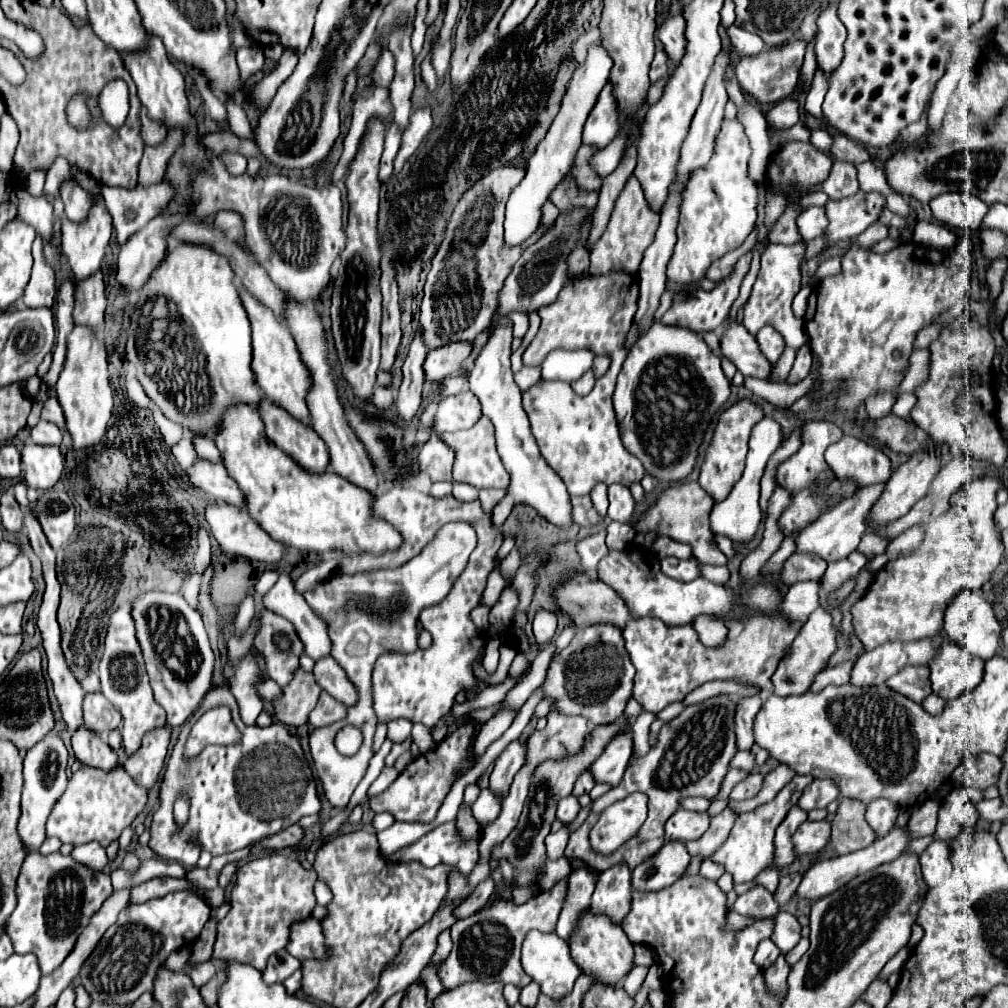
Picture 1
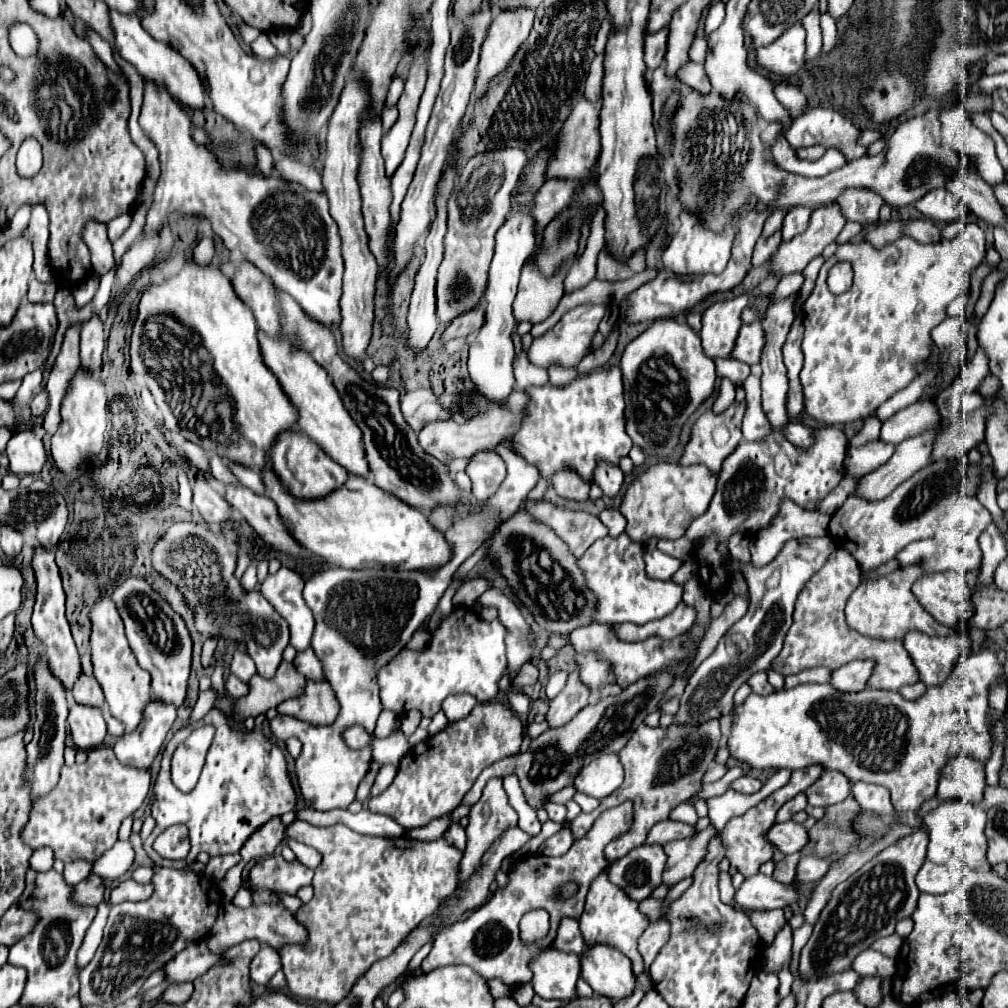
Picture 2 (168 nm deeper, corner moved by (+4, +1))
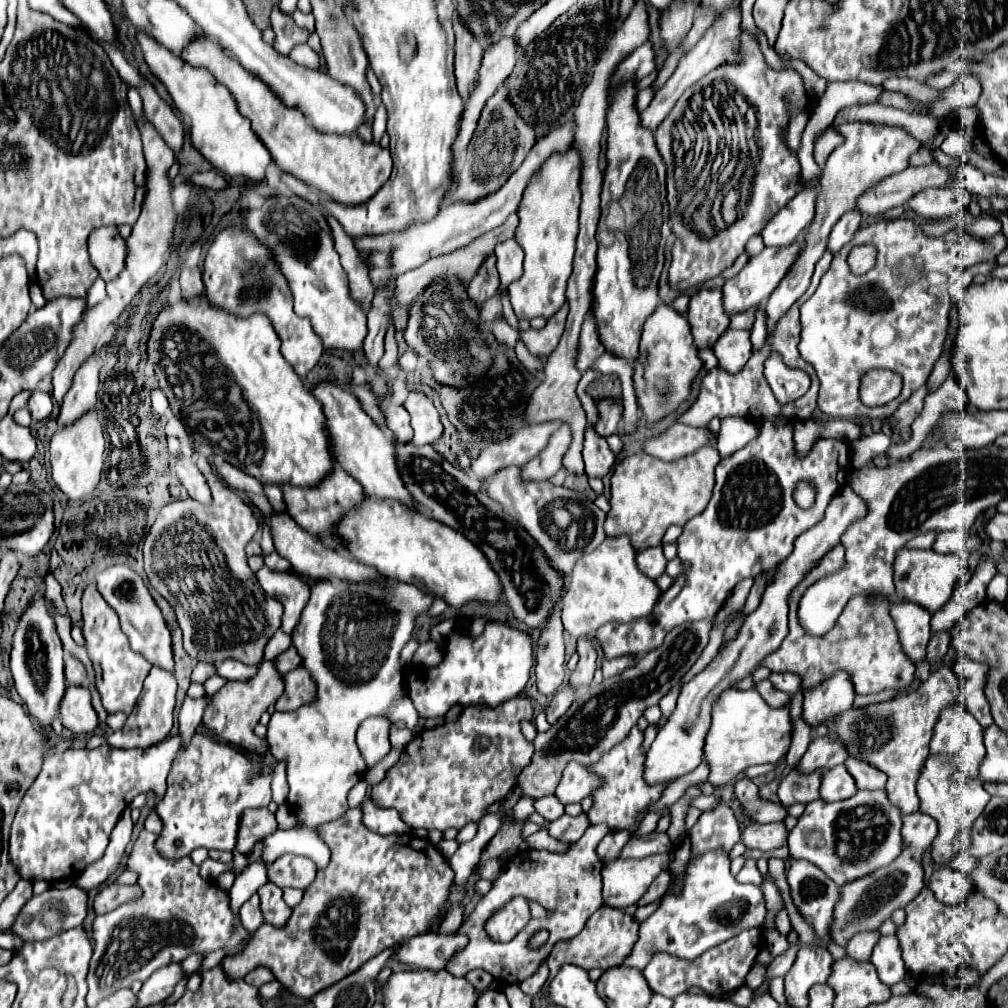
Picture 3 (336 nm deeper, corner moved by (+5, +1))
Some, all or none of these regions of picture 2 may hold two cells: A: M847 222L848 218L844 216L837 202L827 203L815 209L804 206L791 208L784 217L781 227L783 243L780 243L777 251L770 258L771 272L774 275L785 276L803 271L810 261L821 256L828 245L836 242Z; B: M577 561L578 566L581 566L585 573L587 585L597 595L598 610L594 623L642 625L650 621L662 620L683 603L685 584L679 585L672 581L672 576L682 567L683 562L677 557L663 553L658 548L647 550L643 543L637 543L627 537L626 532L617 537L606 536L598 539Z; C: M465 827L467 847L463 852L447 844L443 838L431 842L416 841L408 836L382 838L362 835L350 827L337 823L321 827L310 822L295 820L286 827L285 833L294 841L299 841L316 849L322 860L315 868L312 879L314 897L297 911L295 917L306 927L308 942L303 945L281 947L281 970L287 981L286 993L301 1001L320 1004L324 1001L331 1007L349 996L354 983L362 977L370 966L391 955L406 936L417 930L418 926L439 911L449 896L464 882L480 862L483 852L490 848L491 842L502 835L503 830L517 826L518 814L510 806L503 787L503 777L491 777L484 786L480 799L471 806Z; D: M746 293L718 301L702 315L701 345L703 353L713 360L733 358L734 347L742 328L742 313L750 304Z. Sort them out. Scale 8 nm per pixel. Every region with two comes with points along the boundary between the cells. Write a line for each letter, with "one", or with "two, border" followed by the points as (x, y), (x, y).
A: two, border (813, 209), (810, 213), (807, 227), (799, 234), (783, 242)
B: two, border (646, 549), (642, 557), (647, 574), (652, 578), (671, 580)
C: two, border (463, 852), (460, 859), (460, 873), (458, 876), (460, 882)
D: one

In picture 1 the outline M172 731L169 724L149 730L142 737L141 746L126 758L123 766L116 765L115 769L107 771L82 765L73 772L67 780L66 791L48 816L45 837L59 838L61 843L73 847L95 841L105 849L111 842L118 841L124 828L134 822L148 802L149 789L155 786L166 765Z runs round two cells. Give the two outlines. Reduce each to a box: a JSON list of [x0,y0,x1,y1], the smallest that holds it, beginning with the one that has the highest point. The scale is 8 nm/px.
[[123,724,173,789],[45,765,148,849]]

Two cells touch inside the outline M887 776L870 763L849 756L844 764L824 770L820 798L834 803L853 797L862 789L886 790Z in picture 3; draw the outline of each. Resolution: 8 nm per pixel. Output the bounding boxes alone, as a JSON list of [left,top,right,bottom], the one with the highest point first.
[[844,756,888,790],[819,764,859,803]]

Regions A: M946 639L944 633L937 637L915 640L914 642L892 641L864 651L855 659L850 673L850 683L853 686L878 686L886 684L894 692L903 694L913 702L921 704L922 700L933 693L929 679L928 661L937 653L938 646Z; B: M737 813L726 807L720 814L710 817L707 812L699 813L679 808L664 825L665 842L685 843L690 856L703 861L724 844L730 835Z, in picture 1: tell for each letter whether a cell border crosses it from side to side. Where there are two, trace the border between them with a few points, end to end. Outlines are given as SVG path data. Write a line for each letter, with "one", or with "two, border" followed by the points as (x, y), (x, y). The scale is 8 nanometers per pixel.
A: two, border (926, 665), (905, 665), (884, 682)
B: two, border (711, 817), (705, 831), (696, 839), (691, 839), (685, 843)

